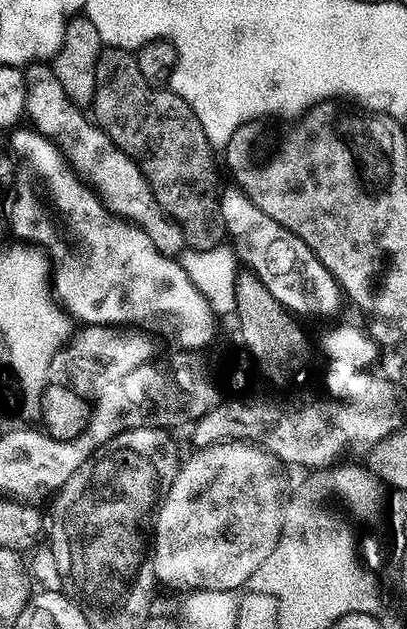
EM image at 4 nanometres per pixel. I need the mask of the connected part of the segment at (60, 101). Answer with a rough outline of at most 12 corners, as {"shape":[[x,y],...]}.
{"shape":[[25,65],[25,119],[160,254],[186,248],[136,162],[74,104]]}

